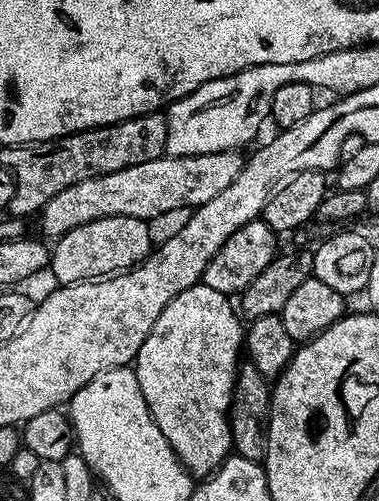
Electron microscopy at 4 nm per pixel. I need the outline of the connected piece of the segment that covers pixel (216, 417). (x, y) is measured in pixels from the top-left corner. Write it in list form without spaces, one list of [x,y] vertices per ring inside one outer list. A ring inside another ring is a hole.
[[[204,284],[179,292],[179,296],[175,296],[175,300],[171,300],[167,308],[159,312],[159,320],[155,320],[135,359],[139,388],[143,392],[143,400],[147,400],[147,408],[155,424],[159,424],[159,432],[167,436],[167,444],[171,444],[178,460],[194,476],[212,474],[233,450],[229,405],[237,368],[243,358],[245,330],[234,303],[232,306],[229,302],[232,302],[230,295],[215,292],[215,288],[207,288]]]

